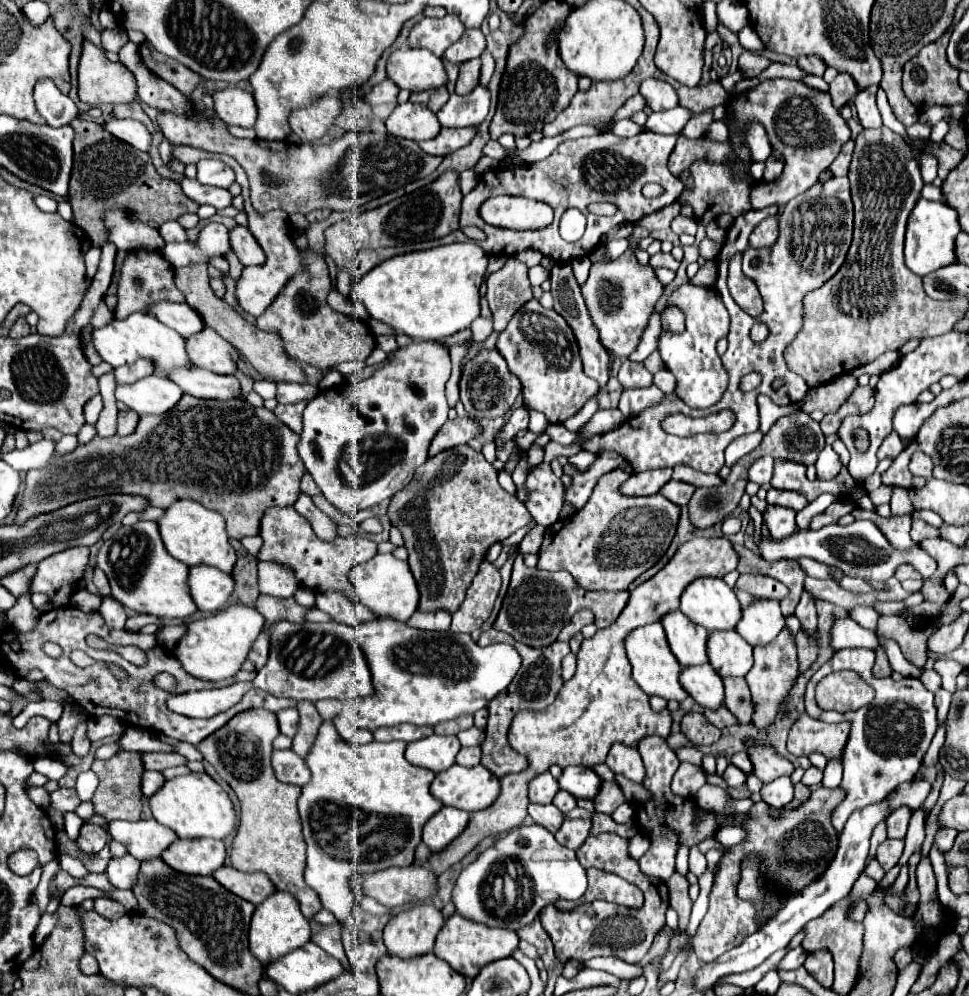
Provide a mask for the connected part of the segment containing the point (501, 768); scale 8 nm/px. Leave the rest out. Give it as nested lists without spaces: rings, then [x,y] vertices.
[[[494,628],[482,632],[478,644],[480,646],[488,646],[494,642],[506,642],[512,644],[518,654],[522,656],[522,666],[516,674],[516,678],[510,682],[508,690],[502,690],[496,698],[492,698],[492,702],[488,704],[488,726],[486,726],[486,740],[482,742],[482,764],[498,778],[502,778],[504,774],[510,772],[520,772],[528,766],[526,758],[520,756],[516,750],[512,750],[512,746],[508,744],[508,728],[510,722],[514,718],[514,714],[518,714],[520,710],[546,710],[558,696],[560,688],[562,688],[562,658],[570,652],[568,642],[554,642],[546,648],[530,648],[522,642],[516,642],[510,634],[506,632],[498,632]]]

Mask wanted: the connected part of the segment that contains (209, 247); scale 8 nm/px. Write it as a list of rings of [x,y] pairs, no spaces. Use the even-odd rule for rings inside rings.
[[[218,222],[206,224],[196,240],[172,242],[164,248],[164,258],[172,268],[184,268],[190,264],[208,264],[214,256],[226,256],[230,252],[228,228]]]

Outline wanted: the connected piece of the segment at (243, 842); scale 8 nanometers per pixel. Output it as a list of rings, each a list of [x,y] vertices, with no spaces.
[[[264,708],[250,709],[235,715],[220,730],[196,744],[196,750],[208,760],[216,772],[232,786],[240,800],[240,826],[232,846],[232,866],[240,872],[264,872],[276,886],[276,890],[290,892],[298,902],[306,918],[312,918],[322,910],[320,898],[304,882],[306,846],[300,830],[300,816],[296,800],[300,788],[276,780],[270,766],[272,740],[280,734],[278,718]]]

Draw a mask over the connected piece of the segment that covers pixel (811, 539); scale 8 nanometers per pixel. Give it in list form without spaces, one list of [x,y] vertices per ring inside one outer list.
[[[856,520],[850,526],[838,526],[830,524],[820,530],[798,530],[794,536],[786,538],[784,542],[772,540],[764,542],[760,540],[760,552],[766,560],[780,560],[780,558],[798,558],[798,556],[808,556],[812,560],[818,560],[822,564],[838,566],[846,576],[852,578],[862,578],[862,580],[880,580],[886,582],[898,568],[898,564],[908,562],[912,564],[922,578],[930,578],[936,570],[936,560],[928,556],[920,546],[914,546],[908,552],[898,552],[892,546],[888,546],[888,540],[880,534],[880,530],[870,522],[870,520]]]

